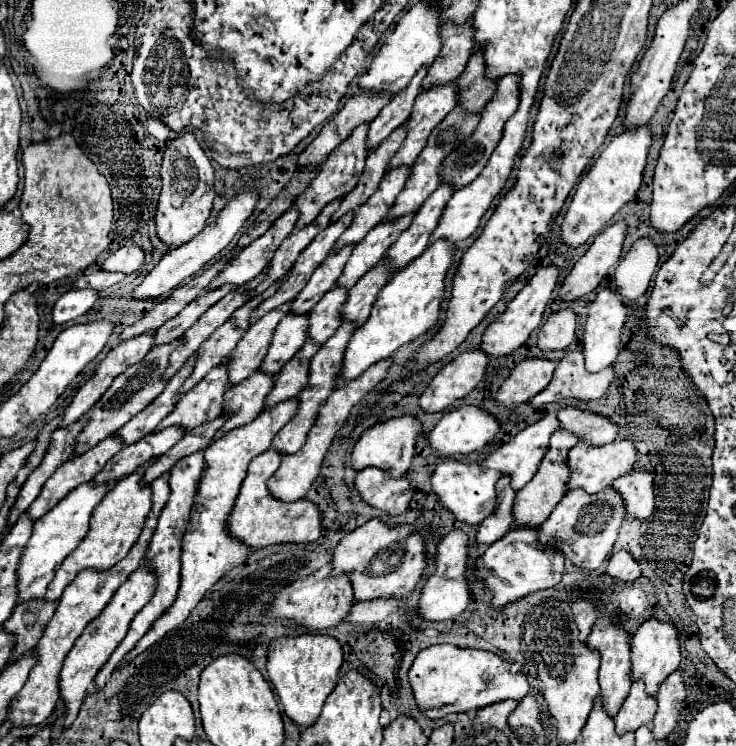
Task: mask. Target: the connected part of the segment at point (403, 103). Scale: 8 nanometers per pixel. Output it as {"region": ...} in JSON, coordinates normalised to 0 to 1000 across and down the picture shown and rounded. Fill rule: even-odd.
{"region":[[[565,105],[563,113],[557,113],[552,121],[546,121],[543,126],[538,126],[522,145],[519,150],[511,155],[511,161],[503,166],[500,174],[500,188],[497,188],[497,198],[508,201],[519,193],[519,188],[524,188],[541,169],[546,169],[554,161],[554,150],[560,147],[560,137],[563,131],[571,126],[571,107]]]}

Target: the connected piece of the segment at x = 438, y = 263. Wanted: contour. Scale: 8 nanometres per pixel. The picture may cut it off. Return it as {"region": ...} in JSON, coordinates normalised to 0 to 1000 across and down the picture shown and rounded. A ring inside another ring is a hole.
{"region":[[[595,322],[592,327],[582,330],[582,335],[549,362],[549,367],[538,367],[514,394],[503,426],[495,437],[484,440],[484,448],[478,448],[478,456],[470,464],[467,483],[459,501],[459,515],[481,509],[489,504],[497,493],[505,488],[530,480],[535,469],[541,469],[546,461],[554,461],[573,450],[579,442],[584,442],[598,424],[598,408],[603,402],[603,370],[614,354],[617,346],[617,330]]]}

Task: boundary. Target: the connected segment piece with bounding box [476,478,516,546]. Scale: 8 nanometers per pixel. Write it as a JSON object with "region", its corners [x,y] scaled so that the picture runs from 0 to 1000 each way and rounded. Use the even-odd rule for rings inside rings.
{"region":[[[679,641],[674,646],[674,665],[677,665],[677,678],[671,689],[666,689],[660,697],[652,700],[647,729],[663,732],[677,721],[682,721],[696,705],[696,673],[701,668],[701,660],[690,651],[690,641]]]}

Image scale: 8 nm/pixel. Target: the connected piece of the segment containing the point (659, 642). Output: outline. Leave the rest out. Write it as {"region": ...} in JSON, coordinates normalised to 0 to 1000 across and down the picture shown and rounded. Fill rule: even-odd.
{"region":[[[878,831],[867,847],[859,853],[859,912],[872,912],[878,917],[878,930],[889,933],[897,917],[924,893],[924,863],[921,863],[921,845],[908,834]]]}

